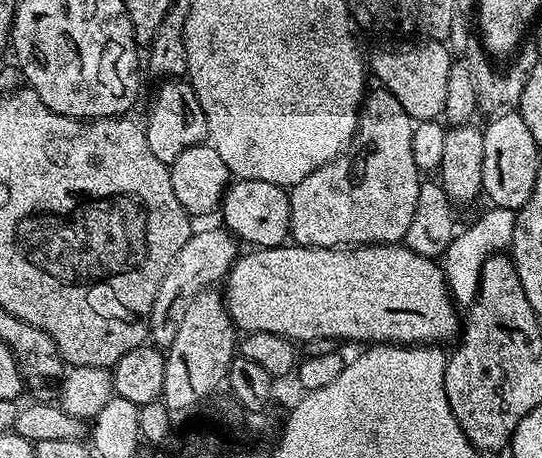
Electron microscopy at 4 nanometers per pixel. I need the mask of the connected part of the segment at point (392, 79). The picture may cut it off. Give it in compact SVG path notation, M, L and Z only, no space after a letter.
M440 41L425 43L402 43L399 49L382 49L368 65L379 77L381 84L396 99L400 99L400 107L408 111L415 122L437 120L443 114L444 100L448 91L448 75L454 64L449 48Z

